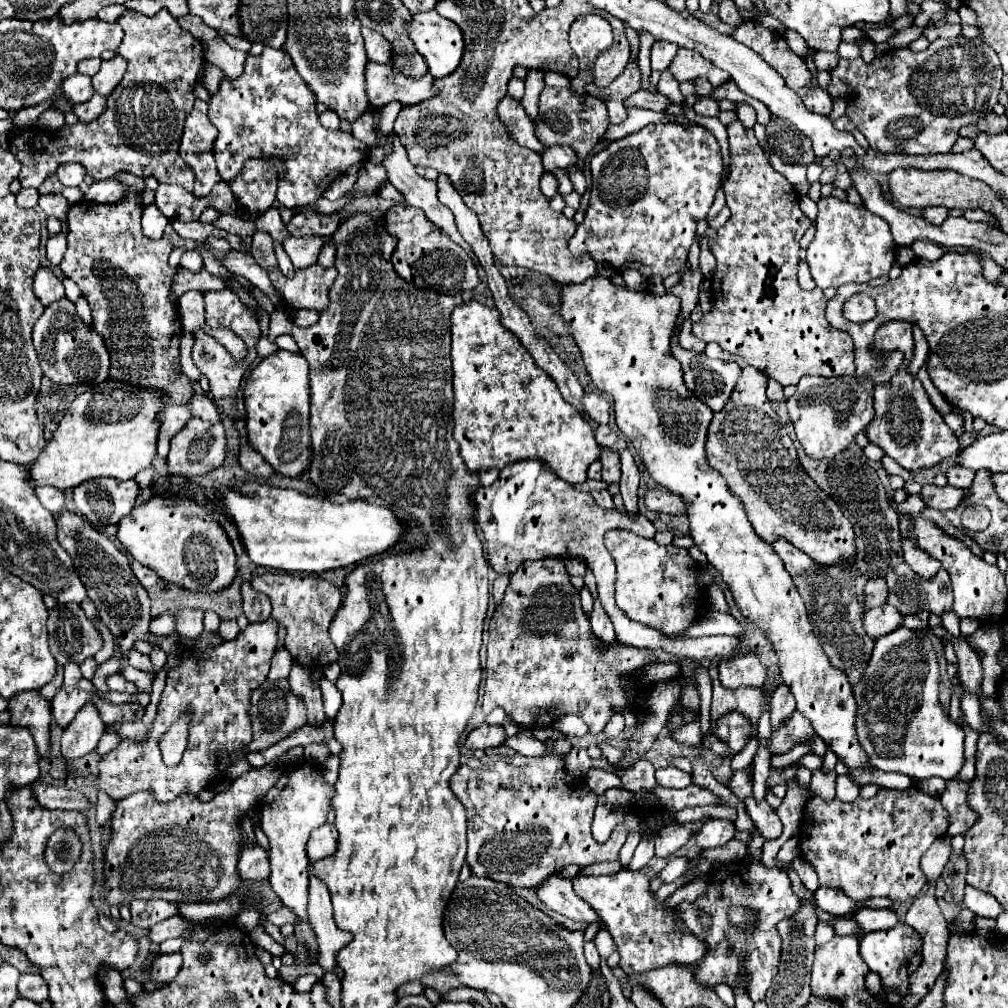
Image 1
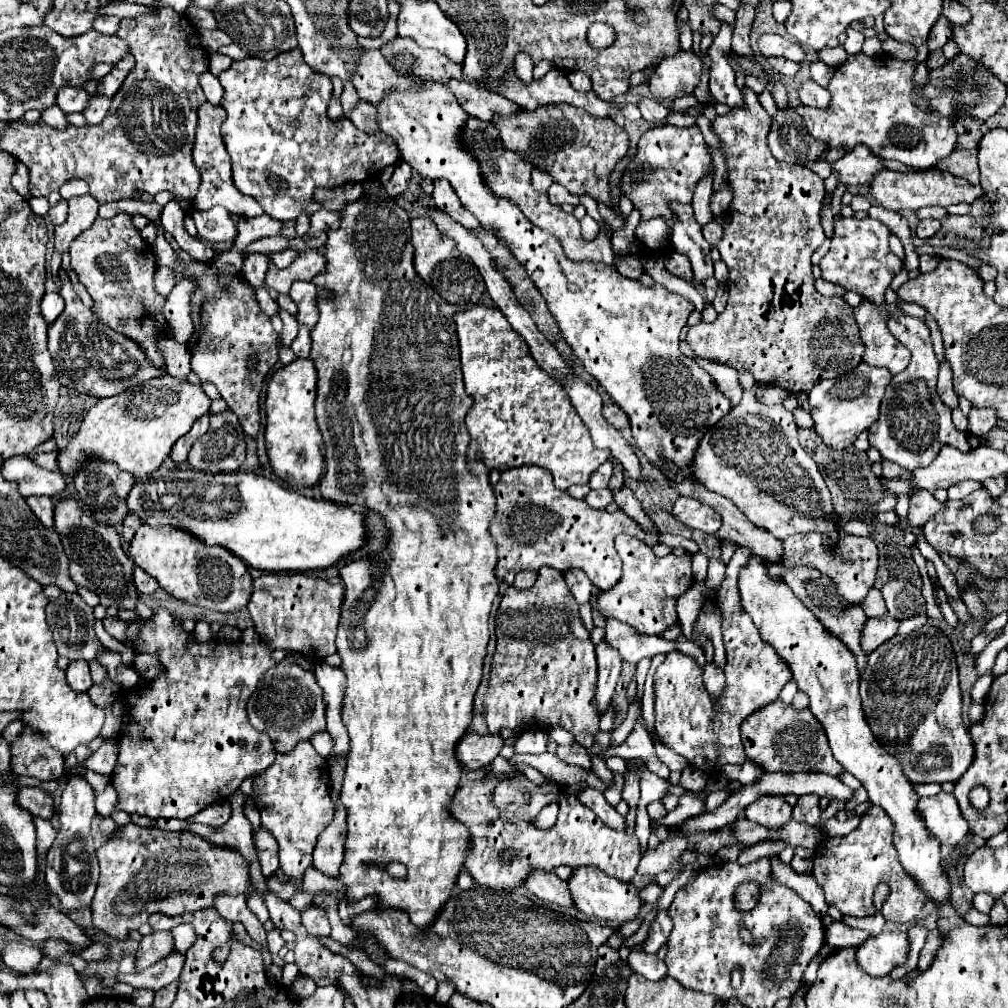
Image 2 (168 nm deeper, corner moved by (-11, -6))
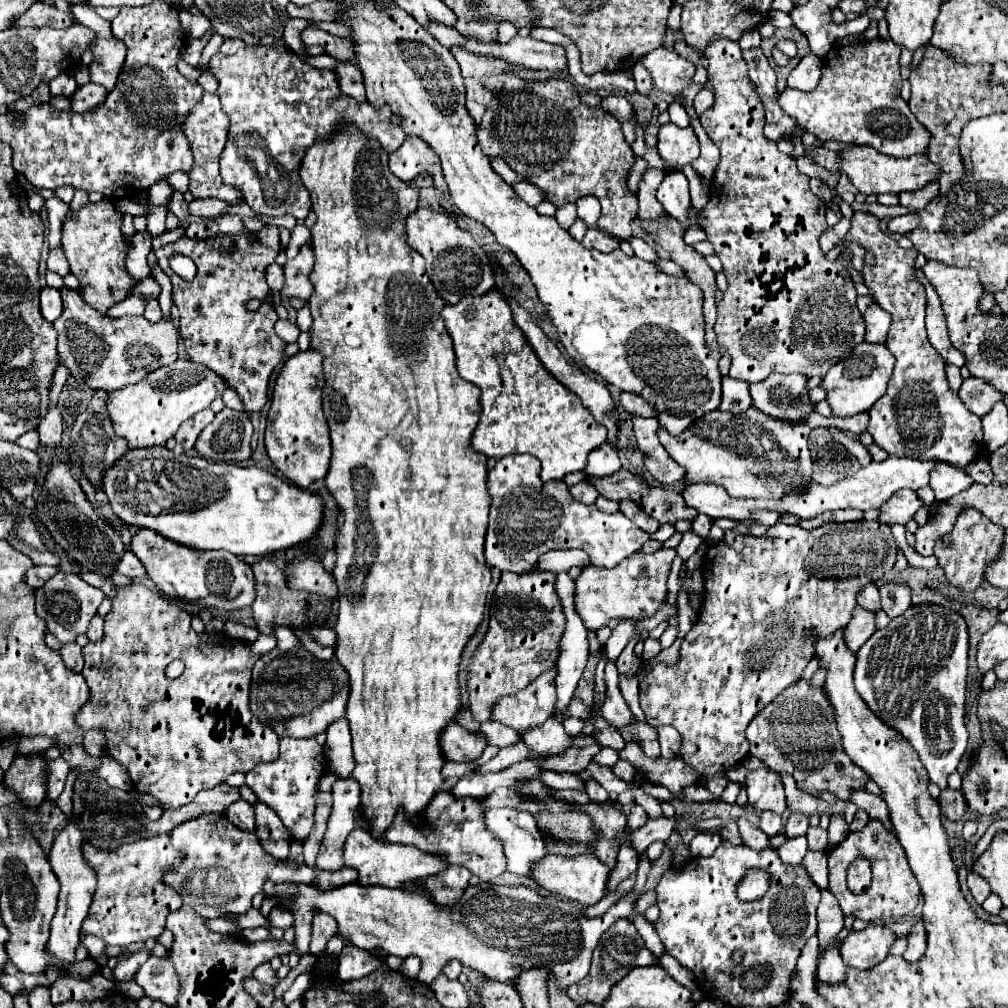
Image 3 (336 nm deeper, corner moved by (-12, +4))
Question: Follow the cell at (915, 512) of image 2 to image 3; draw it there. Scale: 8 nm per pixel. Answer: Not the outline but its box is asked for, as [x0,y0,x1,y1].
[878,489,922,525]

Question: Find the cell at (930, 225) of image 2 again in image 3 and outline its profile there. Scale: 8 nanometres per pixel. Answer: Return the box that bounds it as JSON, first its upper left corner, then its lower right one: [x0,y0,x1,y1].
[888,215,918,235]

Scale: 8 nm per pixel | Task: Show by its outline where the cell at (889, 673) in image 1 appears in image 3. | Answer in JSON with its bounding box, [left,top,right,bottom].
[854,603,968,791]

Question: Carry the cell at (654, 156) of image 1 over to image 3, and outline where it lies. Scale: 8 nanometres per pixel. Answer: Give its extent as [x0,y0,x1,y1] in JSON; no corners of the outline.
[656,123,700,165]

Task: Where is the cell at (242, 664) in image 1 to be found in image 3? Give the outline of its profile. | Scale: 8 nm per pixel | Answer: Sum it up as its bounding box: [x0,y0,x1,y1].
[74,581,278,809]

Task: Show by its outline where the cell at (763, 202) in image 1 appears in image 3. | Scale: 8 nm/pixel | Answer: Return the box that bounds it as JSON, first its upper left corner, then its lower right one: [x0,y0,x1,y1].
[700,39,864,383]

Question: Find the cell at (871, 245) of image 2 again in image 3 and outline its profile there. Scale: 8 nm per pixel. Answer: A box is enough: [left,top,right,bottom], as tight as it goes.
[846,211,984,469]

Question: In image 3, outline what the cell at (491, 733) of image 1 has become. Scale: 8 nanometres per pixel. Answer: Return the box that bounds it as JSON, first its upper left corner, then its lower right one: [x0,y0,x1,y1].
[440,723,486,761]

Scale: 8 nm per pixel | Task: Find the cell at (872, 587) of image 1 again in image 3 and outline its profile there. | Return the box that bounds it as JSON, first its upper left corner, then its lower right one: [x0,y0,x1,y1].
[856,583,880,611]

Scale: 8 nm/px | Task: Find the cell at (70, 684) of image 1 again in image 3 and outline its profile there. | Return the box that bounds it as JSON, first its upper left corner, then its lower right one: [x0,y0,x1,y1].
[58,643,84,671]

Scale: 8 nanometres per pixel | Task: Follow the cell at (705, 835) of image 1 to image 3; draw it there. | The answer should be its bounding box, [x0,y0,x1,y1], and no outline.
[760,811,782,835]

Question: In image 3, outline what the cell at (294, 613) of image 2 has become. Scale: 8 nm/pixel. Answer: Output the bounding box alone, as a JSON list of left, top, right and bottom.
[252,555,308,633]

